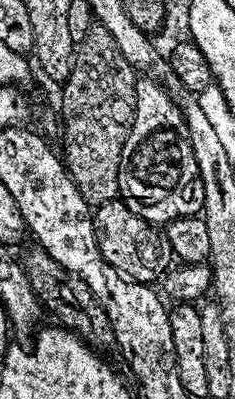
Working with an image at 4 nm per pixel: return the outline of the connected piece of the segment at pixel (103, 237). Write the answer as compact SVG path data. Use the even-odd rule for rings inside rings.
M121 198L97 205L92 215L96 242L108 266L112 266L121 276L134 280L137 284L153 285L161 281L171 267L174 251L168 246L168 238L159 225L149 224L144 218L140 218L140 214L132 214L132 210L128 210Z

